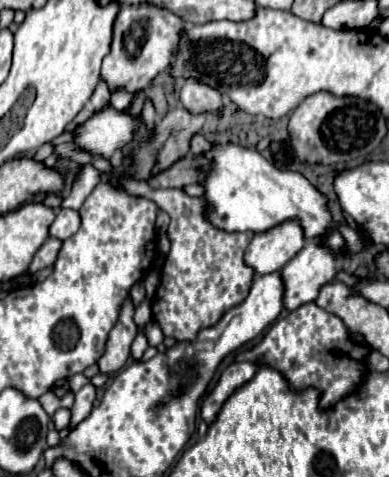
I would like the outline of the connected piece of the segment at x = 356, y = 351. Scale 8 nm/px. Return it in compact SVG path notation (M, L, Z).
M307 302L287 316L279 318L257 346L239 352L234 361L255 362L259 366L277 370L295 392L301 392L305 388L319 390L319 408L327 410L347 396L359 392L363 378L367 376L367 356L369 346L355 342L349 336L347 326L335 314L325 312L315 302Z

